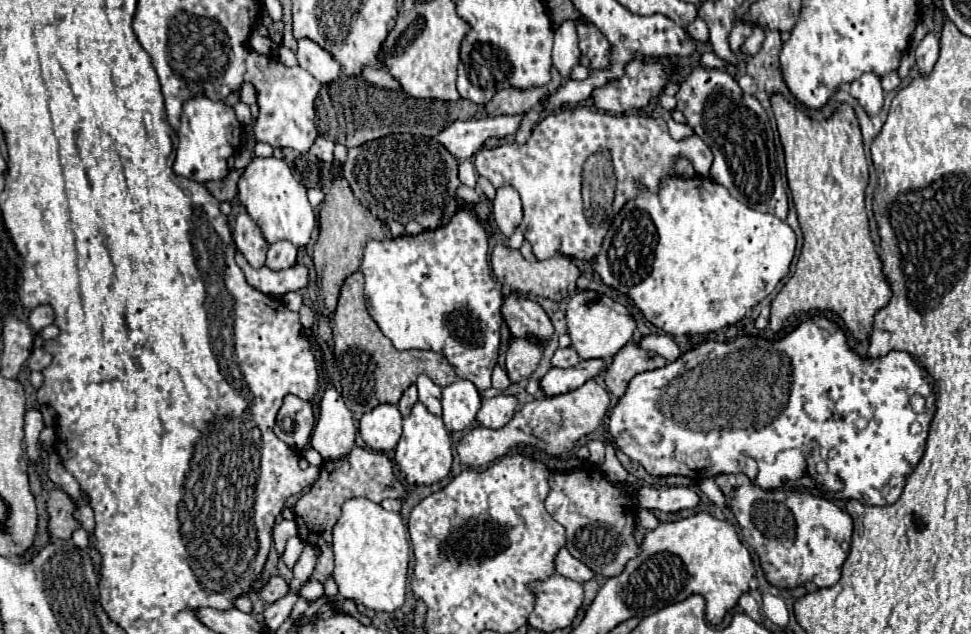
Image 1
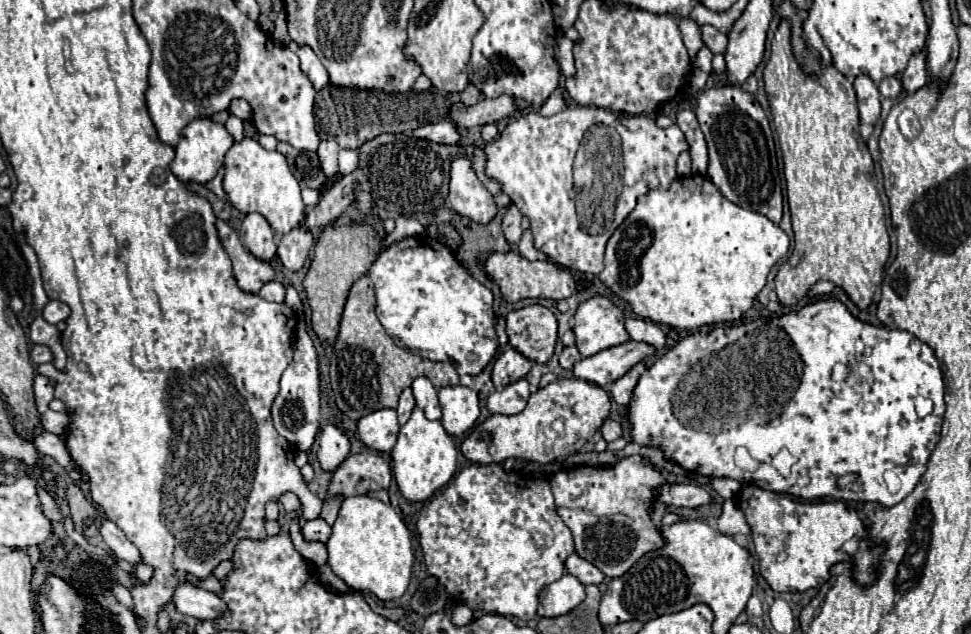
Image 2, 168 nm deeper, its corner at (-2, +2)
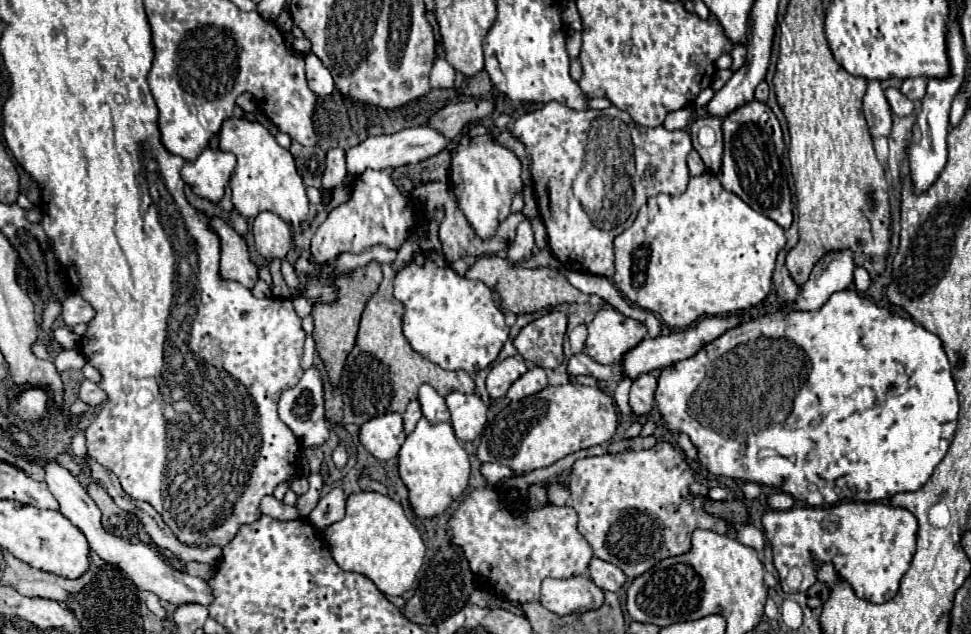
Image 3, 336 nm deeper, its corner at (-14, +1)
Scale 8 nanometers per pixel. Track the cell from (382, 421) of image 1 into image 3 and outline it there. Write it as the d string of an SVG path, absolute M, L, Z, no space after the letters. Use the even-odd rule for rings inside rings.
M386 413L382 417L374 417L360 427L362 445L378 459L396 457L404 439L406 431L400 413Z

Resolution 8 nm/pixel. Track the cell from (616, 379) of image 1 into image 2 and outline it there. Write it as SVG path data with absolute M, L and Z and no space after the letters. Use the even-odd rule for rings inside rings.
M638 362L628 374L624 374L622 378L618 378L618 380L612 384L612 398L614 398L614 402L618 402L618 404L622 404L622 406L628 406L630 396L632 396L632 390L634 390L638 378L644 374L644 370L646 370L644 362Z

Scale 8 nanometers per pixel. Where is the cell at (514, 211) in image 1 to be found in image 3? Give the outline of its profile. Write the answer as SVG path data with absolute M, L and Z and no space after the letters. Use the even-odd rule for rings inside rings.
M524 219L518 229L516 229L516 239L512 241L510 249L508 249L508 261L512 265L516 265L520 259L526 259L530 257L534 249L534 231L532 231L532 225L528 219Z

